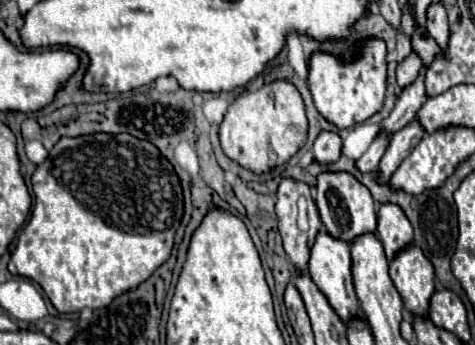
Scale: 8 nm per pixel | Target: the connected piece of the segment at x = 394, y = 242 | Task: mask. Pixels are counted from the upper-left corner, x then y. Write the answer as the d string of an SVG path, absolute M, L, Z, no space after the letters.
M381 204L377 218L377 236L387 252L387 260L393 260L401 250L413 244L413 228L407 216L395 204Z

